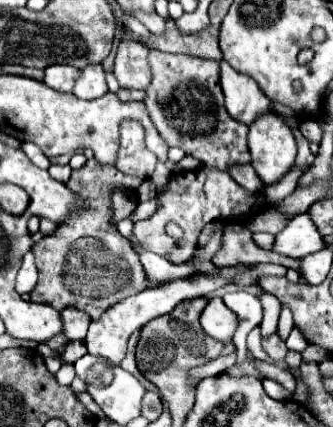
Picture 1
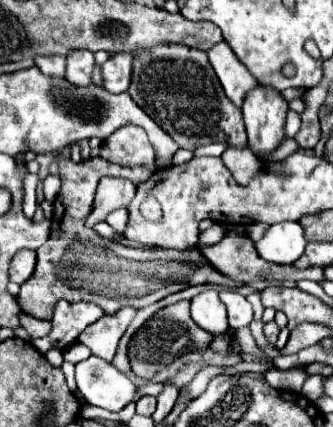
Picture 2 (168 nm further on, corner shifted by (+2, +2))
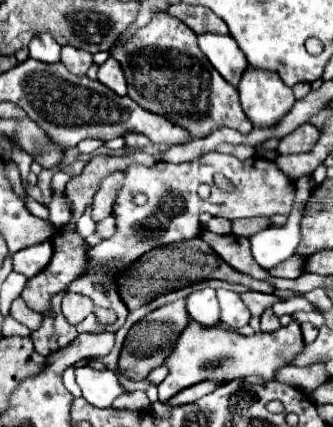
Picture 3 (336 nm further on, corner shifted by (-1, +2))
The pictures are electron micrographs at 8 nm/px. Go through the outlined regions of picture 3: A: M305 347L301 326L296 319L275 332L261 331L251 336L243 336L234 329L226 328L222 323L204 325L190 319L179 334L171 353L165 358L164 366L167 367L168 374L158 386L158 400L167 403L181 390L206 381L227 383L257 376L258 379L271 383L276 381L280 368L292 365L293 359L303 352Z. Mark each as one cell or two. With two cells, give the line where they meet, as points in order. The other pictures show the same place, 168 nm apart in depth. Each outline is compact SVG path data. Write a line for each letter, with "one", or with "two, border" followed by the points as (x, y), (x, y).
A: one

